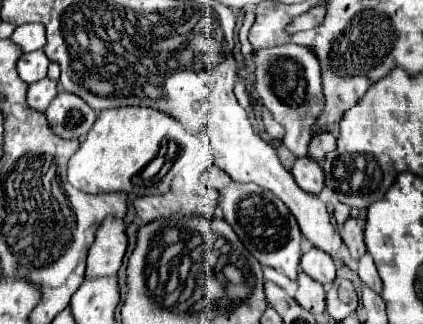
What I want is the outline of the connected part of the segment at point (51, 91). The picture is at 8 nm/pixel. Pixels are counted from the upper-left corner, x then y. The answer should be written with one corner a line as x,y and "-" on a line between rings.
45,77
45,79
41,79
41,81
29,85
27,103
31,105
31,109
45,111
47,105
55,99
55,95
57,95
57,81

